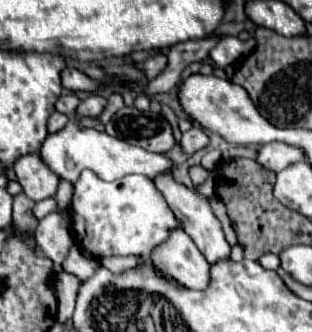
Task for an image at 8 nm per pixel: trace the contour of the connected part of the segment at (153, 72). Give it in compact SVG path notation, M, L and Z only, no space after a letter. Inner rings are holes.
M157 54L157 56L151 56L143 62L143 74L147 80L153 80L157 78L167 66L167 56L165 54Z

